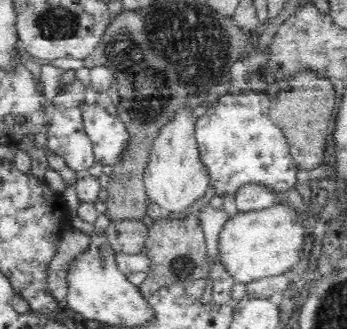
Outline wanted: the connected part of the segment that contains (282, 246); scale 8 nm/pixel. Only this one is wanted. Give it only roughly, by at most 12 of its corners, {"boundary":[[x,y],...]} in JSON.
{"boundary":[[289,204],[239,211],[218,261],[235,281],[288,274],[305,227]]}

